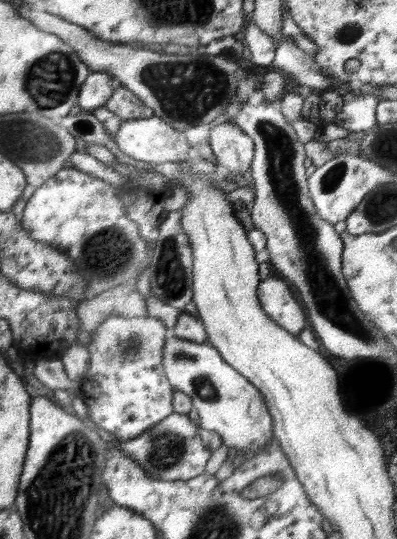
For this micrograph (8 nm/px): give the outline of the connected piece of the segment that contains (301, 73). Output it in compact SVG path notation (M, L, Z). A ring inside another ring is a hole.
M279 33L278 35L271 36L275 42L275 56L272 65L275 69L281 71L286 76L291 76L301 85L302 90L315 92L322 92L331 86L331 76L326 73L319 72L320 67L314 61L313 57L307 52L301 50L293 41L288 41L285 35Z

